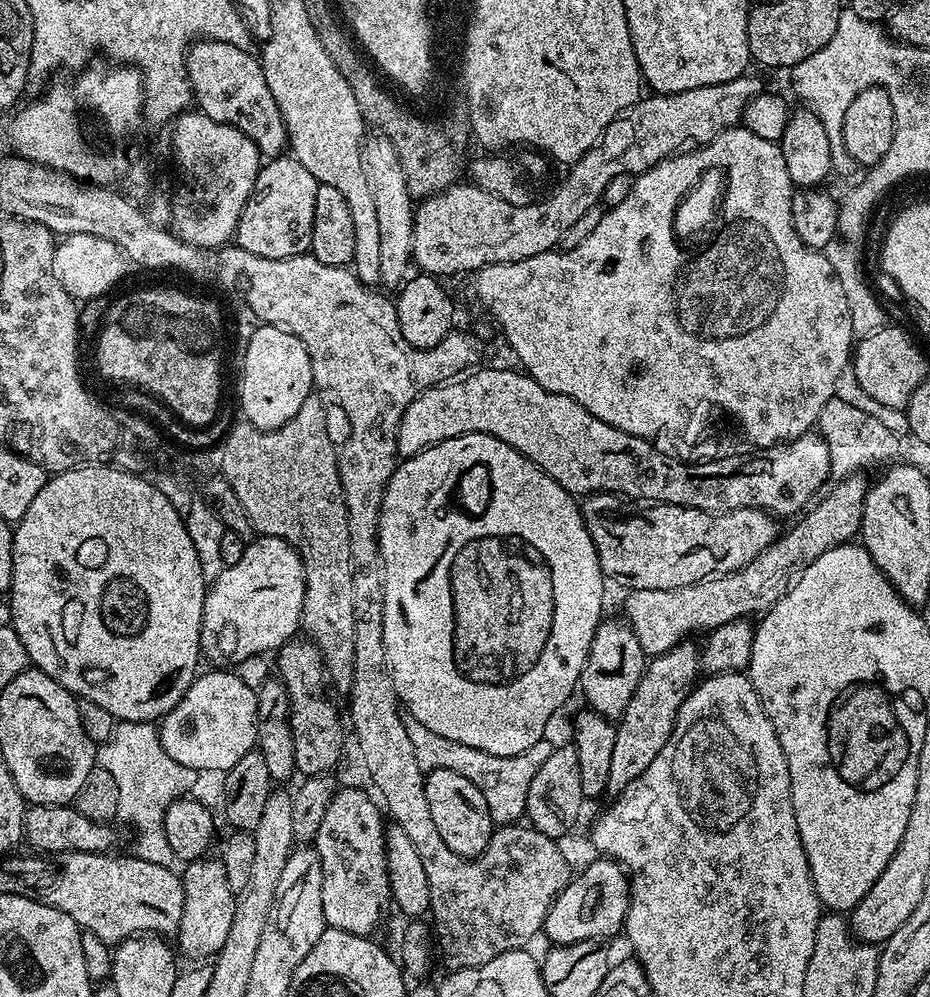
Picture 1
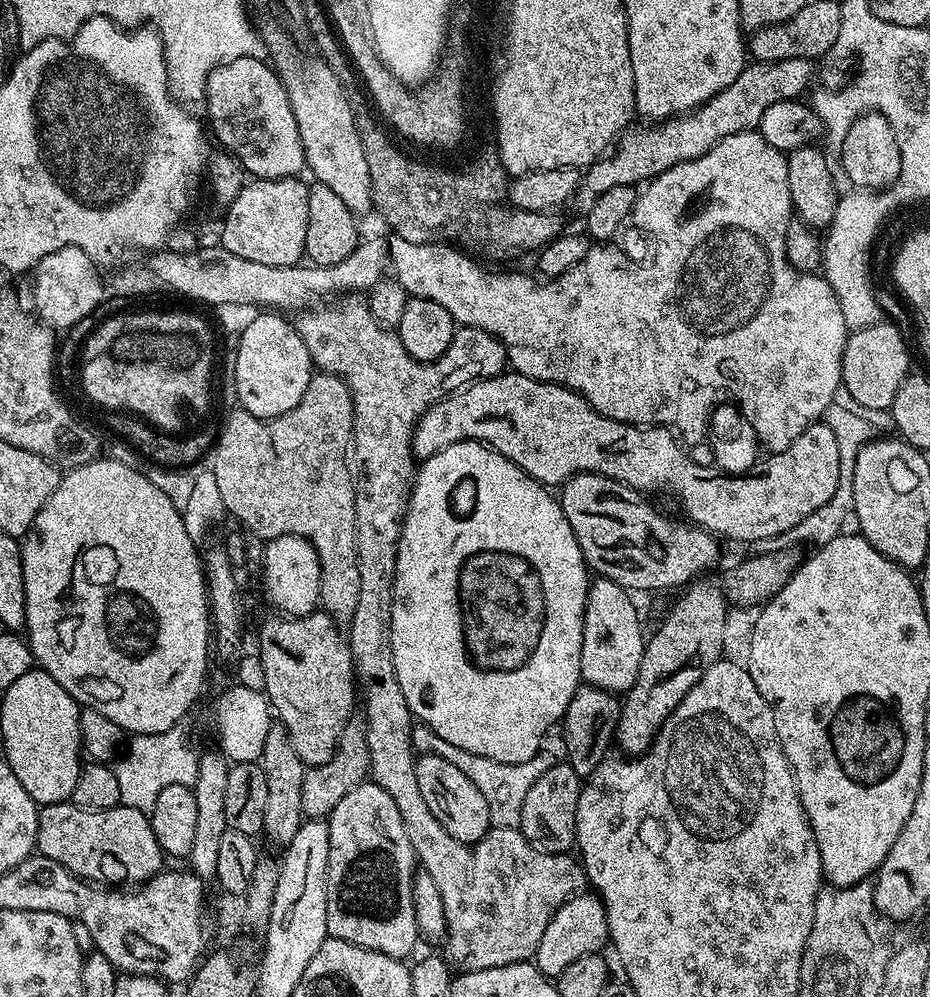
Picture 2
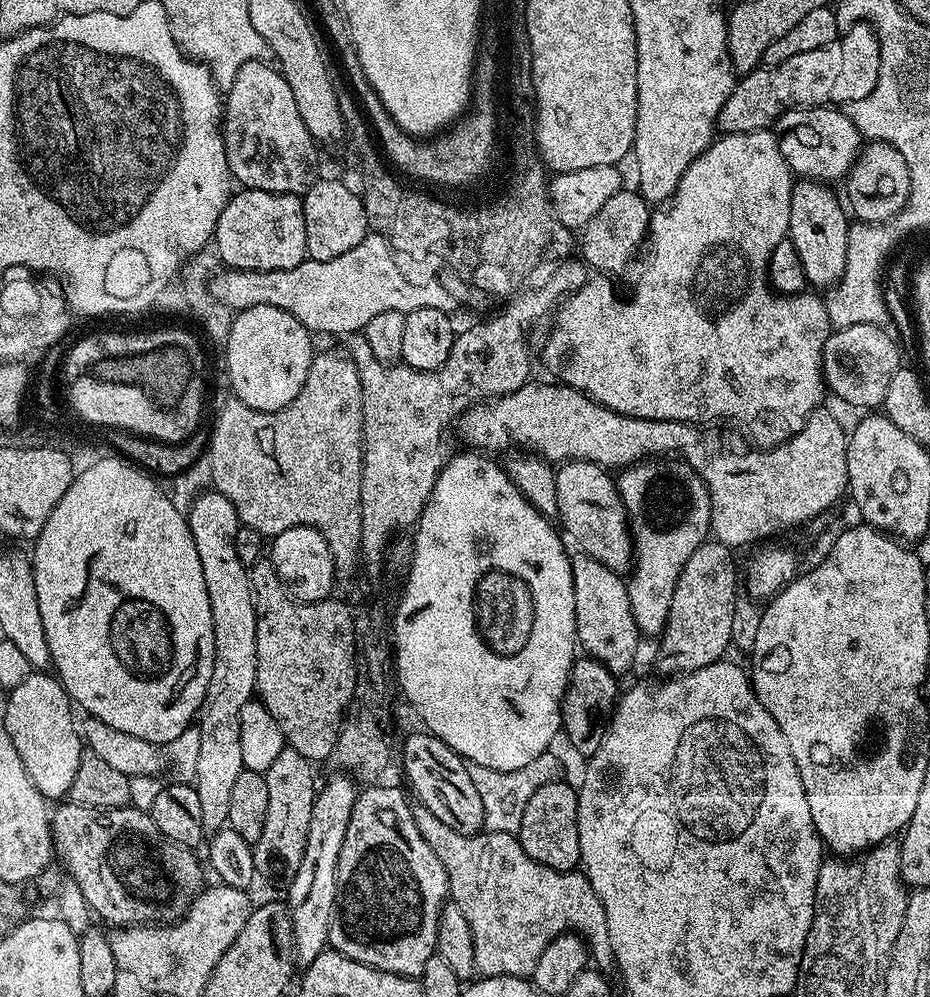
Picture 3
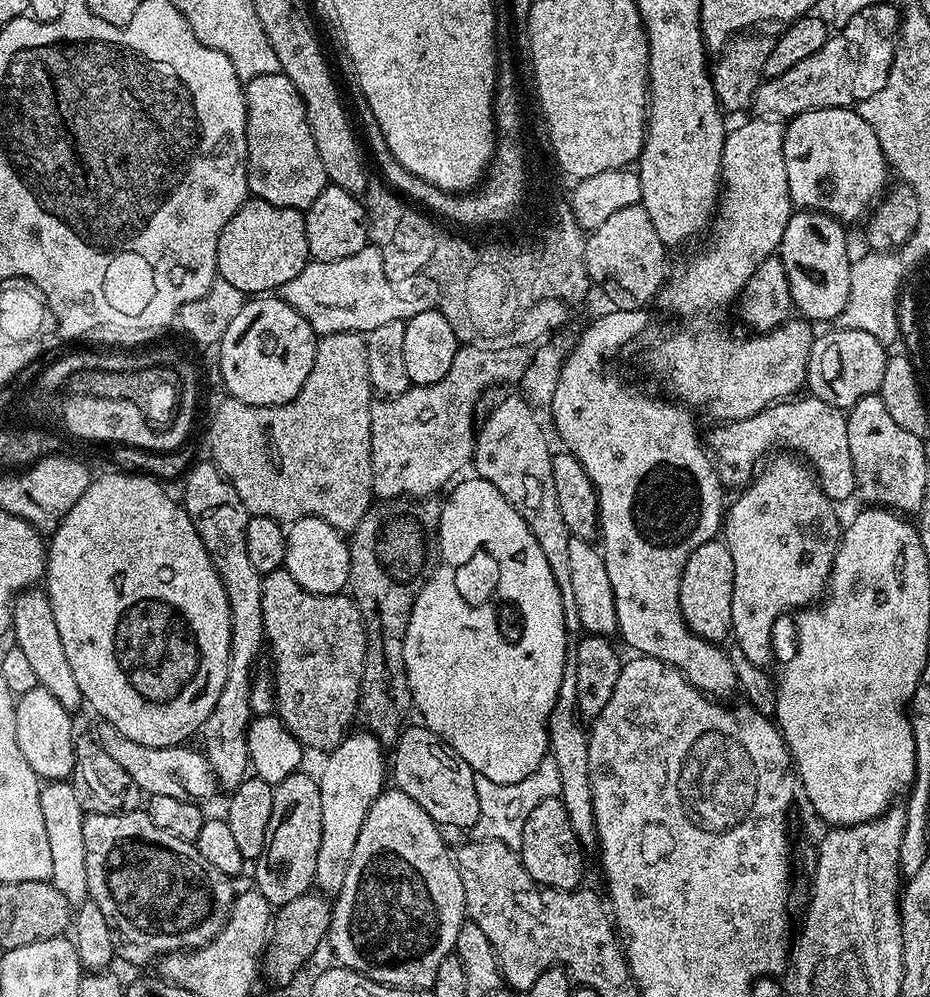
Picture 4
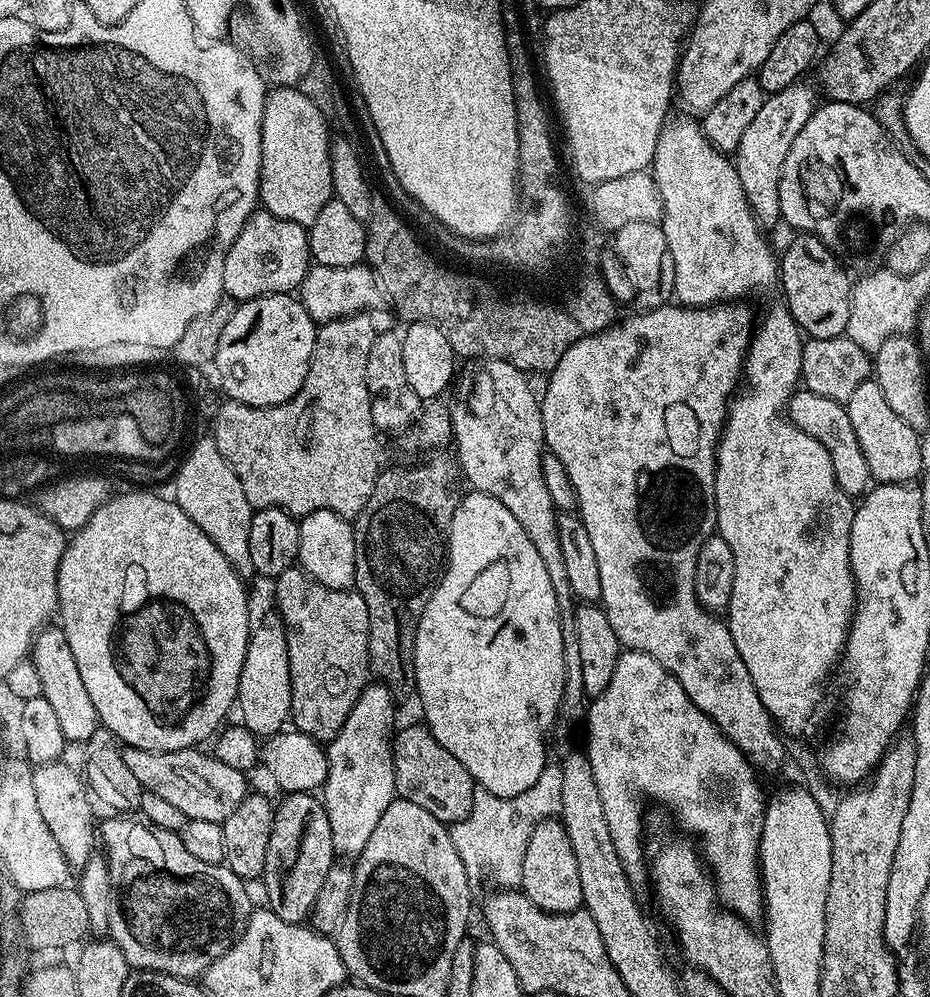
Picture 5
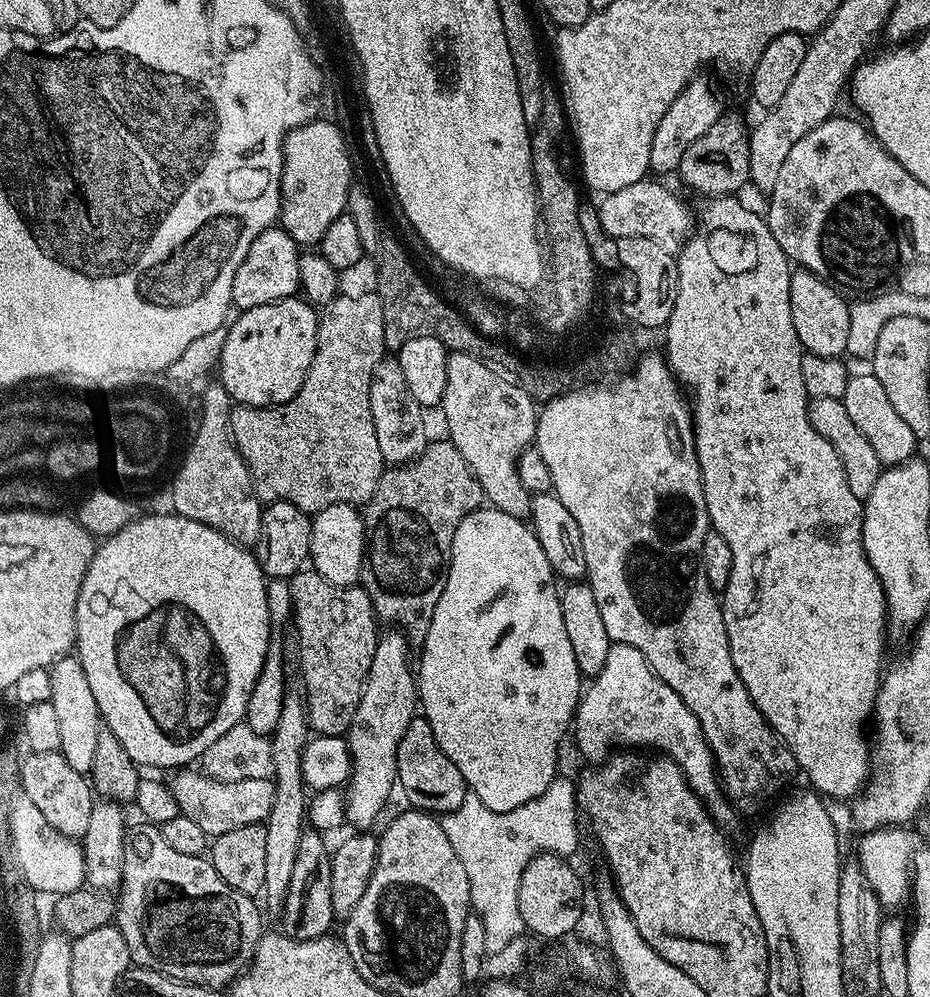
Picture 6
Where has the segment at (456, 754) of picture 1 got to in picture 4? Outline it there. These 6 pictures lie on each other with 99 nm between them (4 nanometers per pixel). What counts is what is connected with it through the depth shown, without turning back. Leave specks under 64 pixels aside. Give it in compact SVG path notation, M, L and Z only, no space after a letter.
M551 754L544 756L534 770L522 782L510 782L499 784L490 782L490 778L478 776L474 778L474 790L478 790L478 822L470 832L478 840L497 840L506 846L519 849L522 838L522 826L526 826L526 818L530 818L530 810L538 806L546 798L559 796L562 790L562 777L558 770L558 762L554 762Z

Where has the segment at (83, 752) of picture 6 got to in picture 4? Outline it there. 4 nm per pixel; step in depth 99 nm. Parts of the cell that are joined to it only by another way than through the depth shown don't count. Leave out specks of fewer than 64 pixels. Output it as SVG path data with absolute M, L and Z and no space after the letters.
M33 586L20 593L12 602L11 639L22 655L32 664L34 674L38 677L38 685L50 690L62 706L76 710L82 704L78 690L78 682L74 679L74 670L70 670L70 662L66 658L66 649L62 646L62 638L58 634L58 625L54 622L54 610L50 610L50 598L43 587Z

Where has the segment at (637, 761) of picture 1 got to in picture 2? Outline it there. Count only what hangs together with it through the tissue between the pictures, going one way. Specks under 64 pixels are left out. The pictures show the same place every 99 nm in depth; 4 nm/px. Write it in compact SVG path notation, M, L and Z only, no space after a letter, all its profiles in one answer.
M708 578L693 579L679 593L681 596L673 602L660 629L647 637L642 666L638 666L638 678L634 686L623 693L620 717L616 723L614 744L625 757L642 756L651 748L666 718L670 718L682 698L690 694L702 674L706 674L706 670L710 670L710 666L717 664L725 655L730 601L717 581L715 584L704 579Z

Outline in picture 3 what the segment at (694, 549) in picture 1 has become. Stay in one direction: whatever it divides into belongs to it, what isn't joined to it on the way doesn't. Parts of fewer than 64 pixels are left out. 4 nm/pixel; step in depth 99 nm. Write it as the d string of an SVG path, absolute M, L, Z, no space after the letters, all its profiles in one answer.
M566 460L555 469L556 489L558 490L558 520L564 523L563 531L576 539L576 548L585 552L590 558L598 558L602 566L610 566L610 570L624 574L629 571L634 560L634 541L630 531L630 521L624 511L624 503L620 501L620 490L615 479L612 480L607 471L599 464L591 464L588 460Z

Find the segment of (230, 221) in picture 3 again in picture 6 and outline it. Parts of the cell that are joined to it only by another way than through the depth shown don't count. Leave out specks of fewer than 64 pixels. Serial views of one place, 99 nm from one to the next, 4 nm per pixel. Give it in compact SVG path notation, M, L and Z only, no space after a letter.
M279 226L267 228L246 250L246 258L242 258L242 266L238 266L238 274L234 274L234 290L232 302L243 310L254 306L266 306L275 300L286 300L300 292L300 275L298 266L302 252L290 238L290 234Z

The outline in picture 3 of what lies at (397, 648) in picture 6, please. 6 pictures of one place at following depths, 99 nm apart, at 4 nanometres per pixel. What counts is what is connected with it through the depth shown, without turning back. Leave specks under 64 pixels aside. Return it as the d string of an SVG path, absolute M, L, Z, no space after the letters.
M332 774L328 781L323 781L322 787L317 791L316 801L314 802L314 810L310 813L310 831L306 834L306 854L302 854L302 866L298 866L298 874L294 874L292 883L287 885L286 892L286 903L289 912L292 914L292 938L294 941L294 956L297 961L301 960L301 965L308 965L310 962L314 962L314 958L318 958L320 952L325 951L326 945L328 944L328 931L332 925L332 917L334 915L334 909L336 907L336 871L338 870L338 854L342 850L342 838L346 838L346 825L350 822L350 810L354 810L354 802L358 795L358 784L353 777L347 774Z

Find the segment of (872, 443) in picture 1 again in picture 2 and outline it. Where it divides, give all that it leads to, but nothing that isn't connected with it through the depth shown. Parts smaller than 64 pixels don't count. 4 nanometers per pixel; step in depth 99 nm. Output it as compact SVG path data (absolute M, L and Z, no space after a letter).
M840 402L833 404L824 411L823 423L830 426L830 430L837 439L839 474L838 487L834 490L834 496L826 505L820 506L817 511L807 516L799 524L797 531L803 533L805 538L819 546L830 541L843 531L843 524L855 513L854 506L854 465L857 461L857 454L874 438L874 429L861 415L858 415L851 407L844 407Z

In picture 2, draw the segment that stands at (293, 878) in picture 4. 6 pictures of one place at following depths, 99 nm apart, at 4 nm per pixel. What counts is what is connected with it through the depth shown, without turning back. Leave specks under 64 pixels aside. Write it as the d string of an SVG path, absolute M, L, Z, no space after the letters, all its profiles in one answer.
M272 722L269 726L269 734L266 735L266 744L264 749L262 749L262 754L258 761L261 770L266 774L266 791L268 791L269 796L266 798L266 818L264 819L264 830L263 835L265 837L269 836L274 843L280 844L279 846L286 846L290 842L290 838L294 838L294 834L298 834L298 826L304 823L306 817L304 811L302 810L302 778L304 777L305 764L302 762L302 758L298 758L298 750L294 750L294 742L290 742L290 734L284 728L283 724L279 722Z

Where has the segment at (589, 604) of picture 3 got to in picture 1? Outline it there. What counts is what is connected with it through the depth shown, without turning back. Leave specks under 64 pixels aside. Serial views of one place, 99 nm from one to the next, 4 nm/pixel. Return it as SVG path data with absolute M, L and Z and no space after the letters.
M605 619L596 628L594 642L588 651L584 669L580 675L579 691L584 691L591 711L609 718L619 718L634 698L634 690L644 673L646 657L638 638L627 623Z

